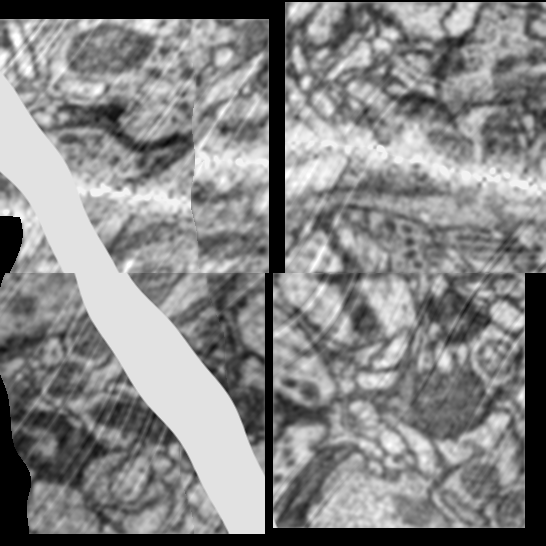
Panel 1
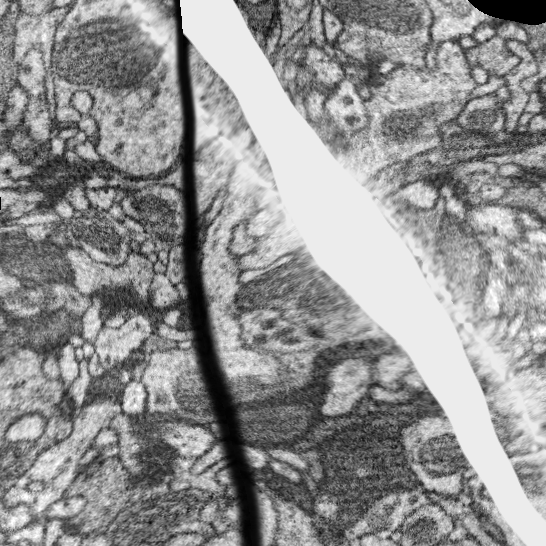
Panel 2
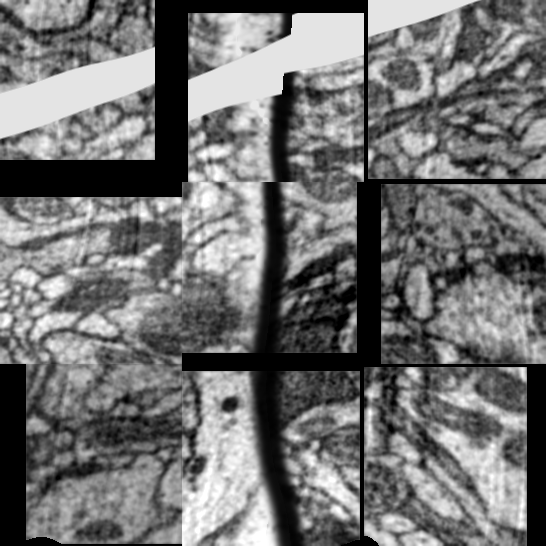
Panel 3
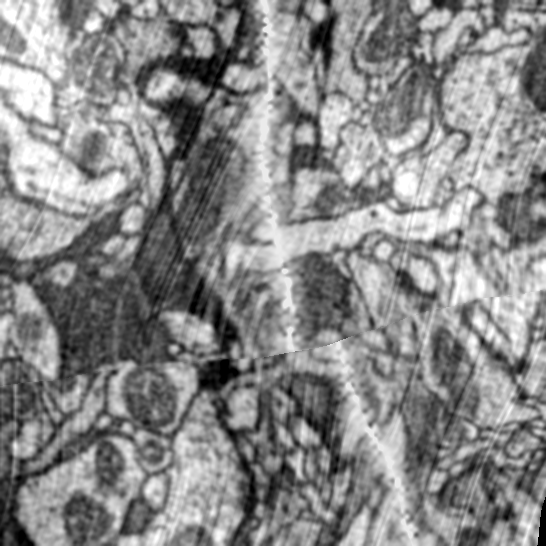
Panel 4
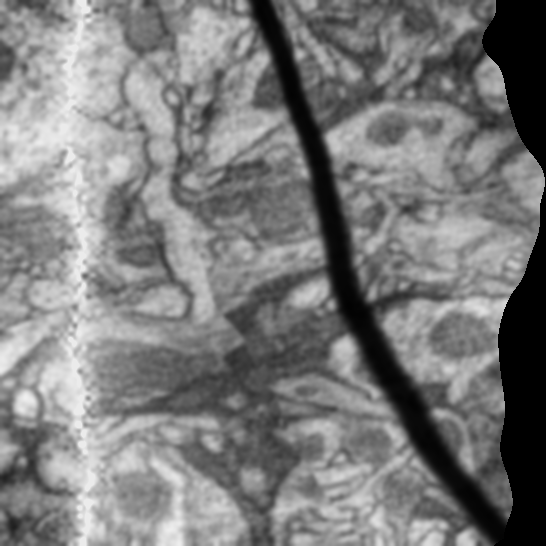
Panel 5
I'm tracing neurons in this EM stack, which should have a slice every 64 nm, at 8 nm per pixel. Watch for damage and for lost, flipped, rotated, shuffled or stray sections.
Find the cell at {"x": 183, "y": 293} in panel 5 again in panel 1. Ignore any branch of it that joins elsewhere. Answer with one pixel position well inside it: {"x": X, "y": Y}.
{"x": 315, "y": 261}

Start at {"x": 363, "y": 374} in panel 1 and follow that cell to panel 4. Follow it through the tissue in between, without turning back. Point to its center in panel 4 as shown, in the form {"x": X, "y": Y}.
{"x": 132, "y": 221}

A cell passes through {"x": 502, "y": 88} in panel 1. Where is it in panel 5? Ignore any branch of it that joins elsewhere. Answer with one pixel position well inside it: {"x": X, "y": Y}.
{"x": 304, "y": 1}

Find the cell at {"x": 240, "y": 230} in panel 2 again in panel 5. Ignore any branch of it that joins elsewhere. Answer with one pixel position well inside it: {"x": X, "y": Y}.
{"x": 189, "y": 198}

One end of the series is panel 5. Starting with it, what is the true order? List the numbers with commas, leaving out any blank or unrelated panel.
5, 4, 2, 3, 1

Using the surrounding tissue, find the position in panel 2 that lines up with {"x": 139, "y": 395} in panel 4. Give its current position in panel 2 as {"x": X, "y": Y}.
{"x": 441, "y": 462}

